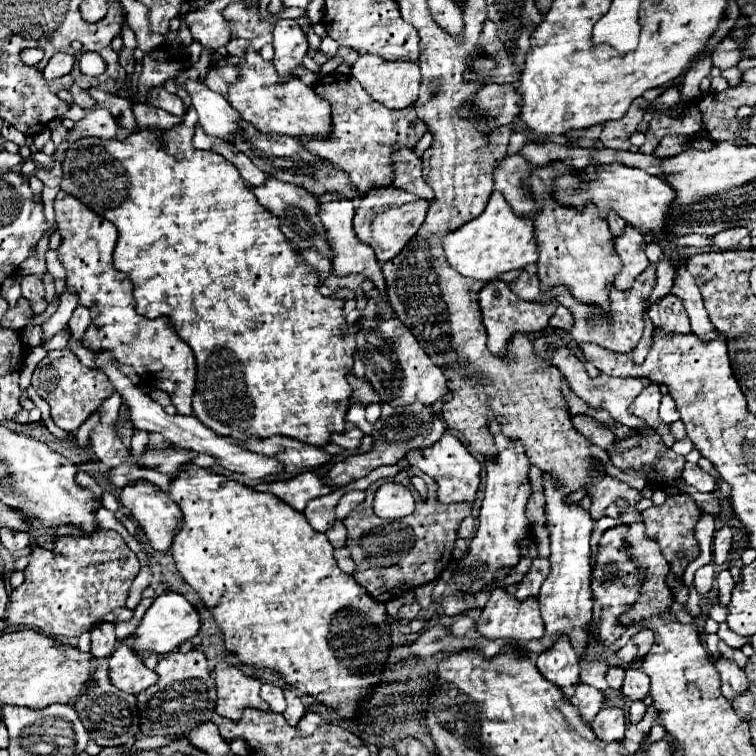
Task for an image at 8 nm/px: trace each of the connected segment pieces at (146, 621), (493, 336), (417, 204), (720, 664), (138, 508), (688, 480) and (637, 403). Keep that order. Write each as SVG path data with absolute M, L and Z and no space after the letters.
M166 591L162 595L158 595L154 599L154 603L150 605L150 609L146 611L142 623L138 625L134 637L134 645L132 649L138 651L140 655L142 653L170 653L174 651L176 647L180 647L184 641L192 639L200 629L200 615L198 611L186 601L184 595L180 593L174 593L174 591Z
M494 279L492 283L486 283L480 289L478 303L480 303L480 311L482 311L482 323L484 323L486 331L488 331L488 349L494 355L502 355L504 353L504 347L506 347L508 339L516 331L520 331L520 333L534 333L534 331L540 331L540 329L548 327L548 319L552 317L552 313L558 307L556 301L538 303L538 301L524 301L524 299L520 299L520 305L516 305L518 303L516 293L510 289L508 283L504 283L500 279Z
M394 185L372 189L360 199L360 205L354 215L354 231L362 243L374 249L376 259L380 263L386 263L394 259L402 251L402 247L416 235L416 231L424 223L428 207L430 203L426 199L410 195L410 191L400 191Z
M718 657L716 661L716 669L720 673L720 683L722 683L722 695L732 701L738 693L742 693L748 687L748 679L746 673L732 661L726 657Z
M140 479L140 481L132 481L128 483L122 493L120 493L120 503L134 515L134 519L140 523L142 531L146 533L146 537L150 539L150 545L158 551L166 551L170 549L172 537L176 535L176 529L180 527L182 521L182 511L180 507L170 499L168 493L164 493L160 487L156 487L154 483Z
M686 463L684 471L680 473L680 479L684 479L686 485L694 487L700 493L712 493L716 489L716 479L702 471L696 463Z
M650 383L650 385L634 399L634 403L630 405L630 413L636 415L636 417L640 417L640 419L644 419L648 427L656 429L656 431L662 435L666 447L672 447L672 443L674 443L676 439L672 439L672 435L670 435L670 431L668 431L668 425L664 425L664 423L660 421L660 417L658 417L660 399L662 399L662 395L660 395L658 383Z

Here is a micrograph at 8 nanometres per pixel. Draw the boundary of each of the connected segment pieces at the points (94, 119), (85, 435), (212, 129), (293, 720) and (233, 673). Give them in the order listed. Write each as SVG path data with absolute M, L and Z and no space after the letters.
M98 108L94 111L86 113L86 117L82 121L78 121L74 125L74 129L70 131L70 137L66 139L66 143L62 143L60 147L56 147L56 161L64 159L64 151L68 149L68 145L80 137L100 137L100 139L114 139L118 131L118 119L104 108Z
M95 411L77 430L76 438L78 446L82 448L87 448L89 442L89 435L93 427L99 422L100 414Z
M186 81L186 91L192 97L192 105L198 111L198 123L204 133L224 141L232 141L240 127L240 113L218 93L210 91L202 83Z
M292 693L286 695L286 701L288 701L288 707L286 707L286 711L284 711L282 715L284 715L284 719L286 719L290 725L296 725L296 723L300 721L300 717L306 713L306 707L304 707L304 703L300 701L300 697L296 697L296 695L292 695Z
M218 663L214 667L214 679L218 687L216 699L216 713L238 721L242 717L242 709L268 709L268 703L260 699L260 685L262 681L256 677L244 675L238 667L230 663Z

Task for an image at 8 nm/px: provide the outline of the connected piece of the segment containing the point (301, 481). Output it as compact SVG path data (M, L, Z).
M312 471L298 473L296 477L286 479L286 481L268 483L266 489L272 491L274 495L282 495L284 503L294 507L296 511L304 511L310 499L334 491L334 487L324 487L324 479Z

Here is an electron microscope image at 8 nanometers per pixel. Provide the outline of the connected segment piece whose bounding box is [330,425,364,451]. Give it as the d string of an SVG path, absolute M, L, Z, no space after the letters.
M352 425L352 429L346 429L344 433L332 433L332 435L330 435L330 443L338 445L338 447L342 447L342 449L346 449L346 451L352 451L352 449L356 449L356 447L360 445L362 435L364 435L364 433Z

